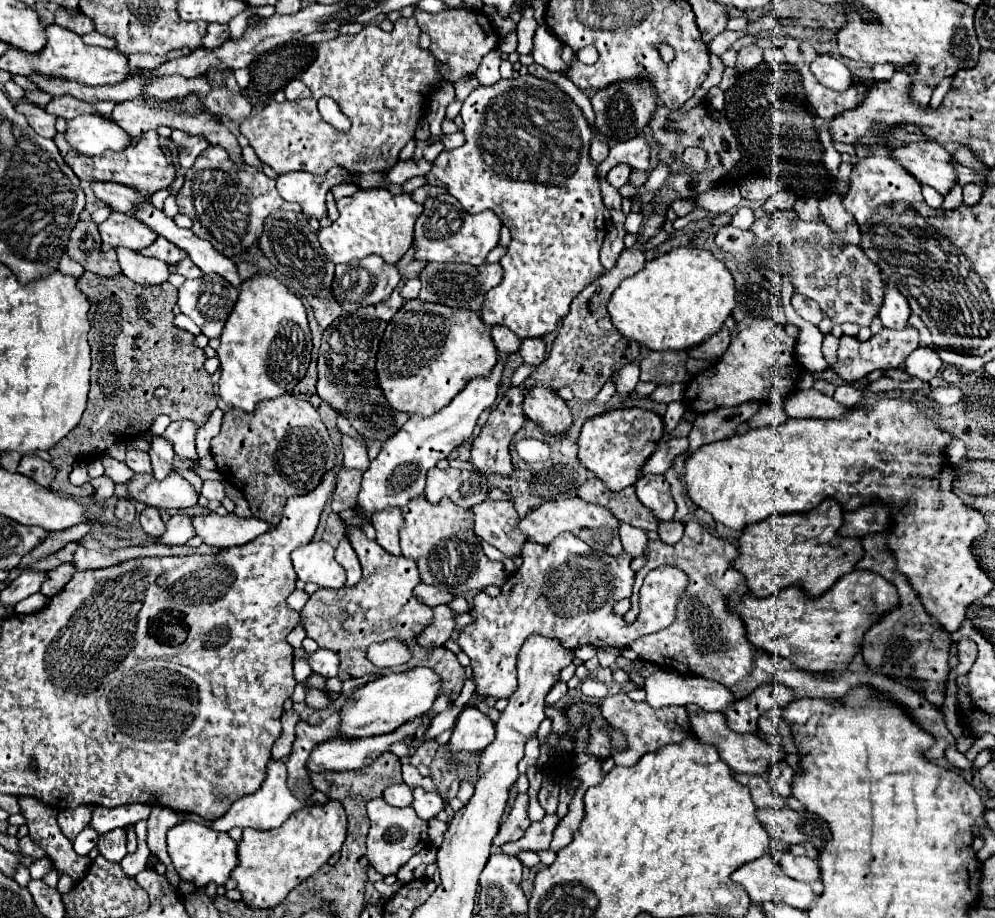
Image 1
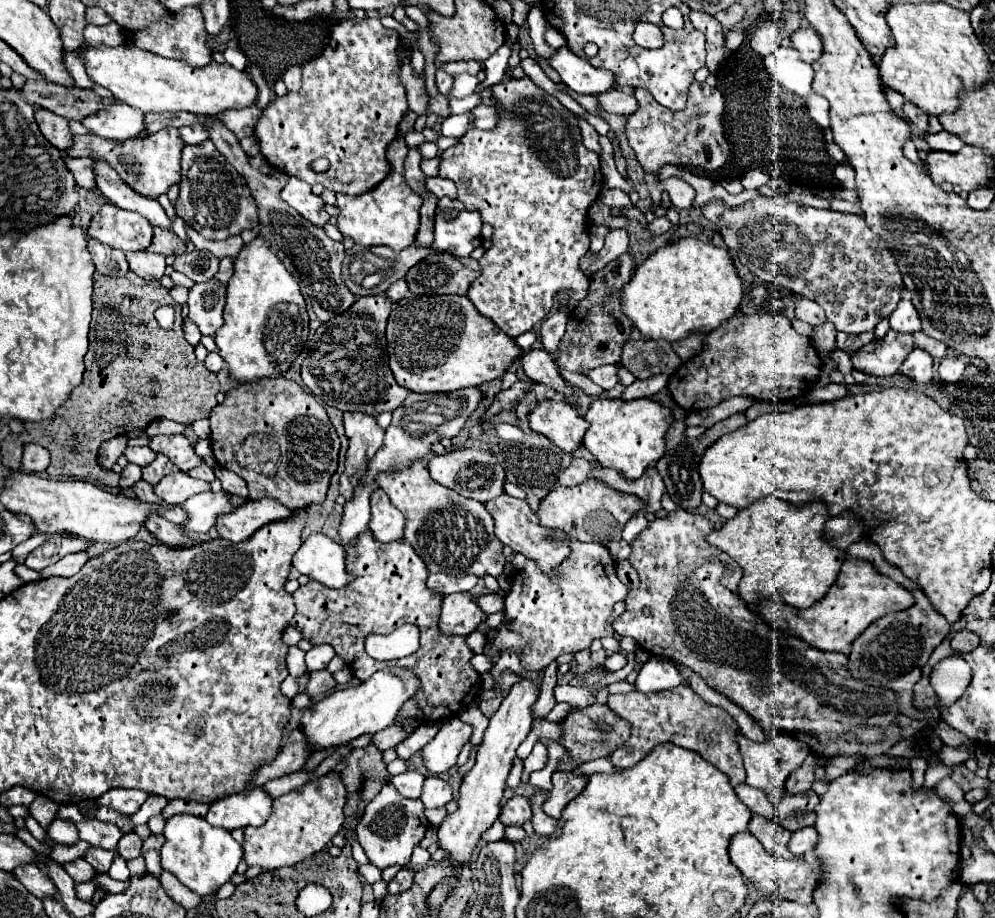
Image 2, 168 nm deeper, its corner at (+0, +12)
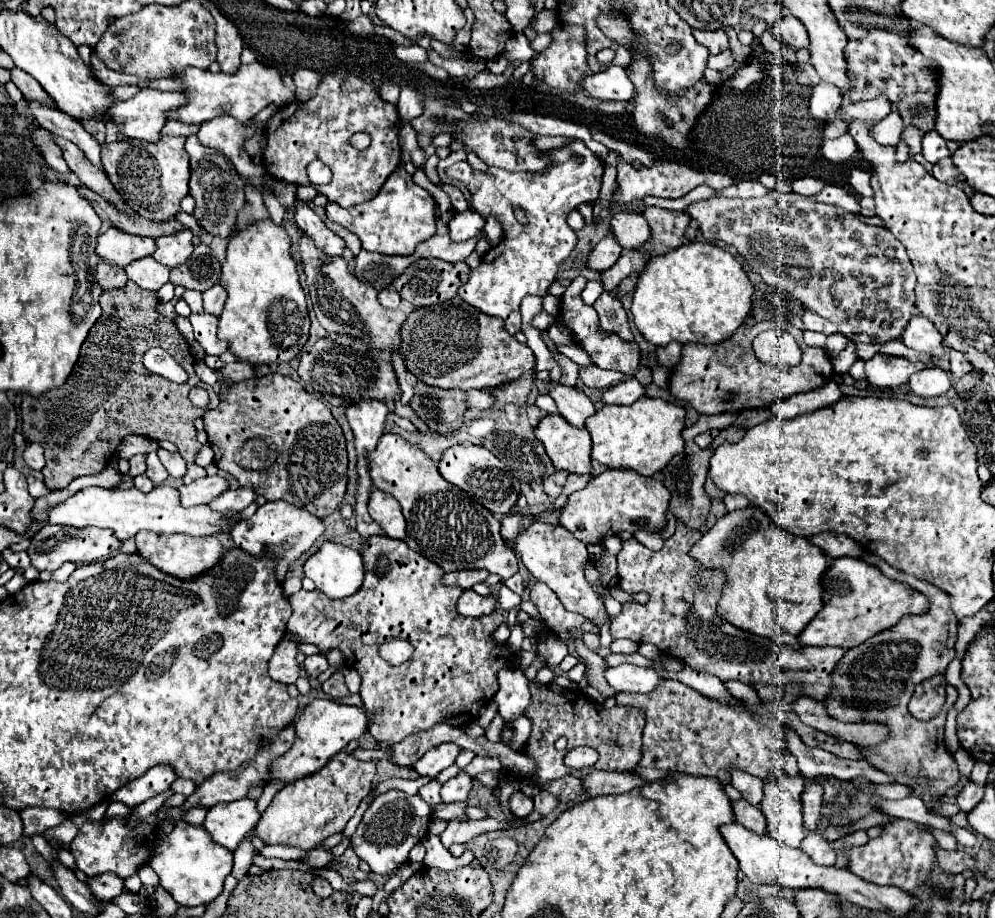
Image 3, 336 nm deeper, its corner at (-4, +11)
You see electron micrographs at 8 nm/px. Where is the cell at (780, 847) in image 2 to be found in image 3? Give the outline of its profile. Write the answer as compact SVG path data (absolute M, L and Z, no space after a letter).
M740 799L740 801L732 801L732 813L734 813L734 821L742 823L750 831L758 831L758 835L768 835L766 829L768 823L764 823L764 815L758 807Z

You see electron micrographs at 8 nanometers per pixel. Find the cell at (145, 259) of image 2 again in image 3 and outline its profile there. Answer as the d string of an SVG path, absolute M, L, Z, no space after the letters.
M144 257L126 267L126 277L142 289L158 291L164 283L168 283L170 269L162 263L156 263L154 257Z

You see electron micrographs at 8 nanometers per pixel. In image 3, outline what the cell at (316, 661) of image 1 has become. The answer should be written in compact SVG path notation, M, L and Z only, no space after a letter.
M322 653L310 655L310 657L306 657L306 661L304 661L304 669L306 669L306 673L308 673L310 677L318 677L318 675L322 675L322 673L328 669L328 661L326 661L326 657L324 657Z

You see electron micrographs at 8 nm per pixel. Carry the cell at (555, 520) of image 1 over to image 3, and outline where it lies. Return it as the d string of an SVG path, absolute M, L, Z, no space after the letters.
M608 469L598 477L592 477L582 491L568 497L562 509L560 523L582 543L604 543L608 537L620 531L650 531L658 533L666 527L666 513L670 503L670 491L662 481L642 477L632 469Z

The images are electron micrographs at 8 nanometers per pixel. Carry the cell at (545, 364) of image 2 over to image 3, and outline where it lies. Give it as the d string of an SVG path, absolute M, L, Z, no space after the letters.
M550 383L550 397L556 401L558 413L574 427L584 427L586 417L596 413L592 401L578 389Z

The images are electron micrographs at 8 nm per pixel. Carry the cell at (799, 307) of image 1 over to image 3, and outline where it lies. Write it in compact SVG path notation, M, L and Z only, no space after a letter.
M806 311L804 317L802 317L806 329L810 331L818 331L818 333L824 333L824 335L832 335L832 333L838 333L838 327L826 319L822 319L820 315L812 313L812 311Z

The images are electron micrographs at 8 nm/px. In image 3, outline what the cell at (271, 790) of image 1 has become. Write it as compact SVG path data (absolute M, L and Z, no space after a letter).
M238 799L232 803L222 803L208 809L208 815L202 823L210 839L228 851L236 851L242 835L246 835L252 825L256 825L260 813L256 811L256 803L252 799Z

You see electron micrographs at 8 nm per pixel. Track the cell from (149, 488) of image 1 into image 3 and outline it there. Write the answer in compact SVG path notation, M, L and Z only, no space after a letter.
M214 475L214 477L196 479L190 485L180 485L178 491L180 491L180 501L184 503L184 507L194 507L202 503L212 503L212 499L228 491L228 481L222 479L220 475Z

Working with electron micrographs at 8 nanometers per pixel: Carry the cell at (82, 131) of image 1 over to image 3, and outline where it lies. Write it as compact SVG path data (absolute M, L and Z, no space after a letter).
M142 89L132 99L116 103L116 107L112 107L112 115L120 119L118 131L126 137L156 143L162 137L160 131L168 121L168 113L186 103L188 99L182 93Z

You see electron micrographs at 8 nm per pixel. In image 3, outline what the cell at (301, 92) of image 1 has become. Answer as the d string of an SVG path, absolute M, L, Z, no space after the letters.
M300 69L294 73L294 83L296 83L296 101L308 101L316 95L316 89L320 85L322 75L316 71Z

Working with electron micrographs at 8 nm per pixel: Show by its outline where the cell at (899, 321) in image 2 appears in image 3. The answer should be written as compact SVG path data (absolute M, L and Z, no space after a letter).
M918 315L914 317L904 335L902 335L902 343L918 353L930 355L932 359L940 359L946 353L946 347L942 343L942 335L940 331L932 325L932 321L928 321L926 317Z

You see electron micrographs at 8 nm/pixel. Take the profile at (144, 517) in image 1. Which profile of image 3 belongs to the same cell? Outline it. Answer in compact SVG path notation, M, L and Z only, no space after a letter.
M140 531L136 535L136 553L146 561L150 561L162 573L172 575L180 581L192 581L192 579L198 579L202 573L210 571L212 567L216 567L226 551L216 537L190 537L180 533L152 535L150 531Z

